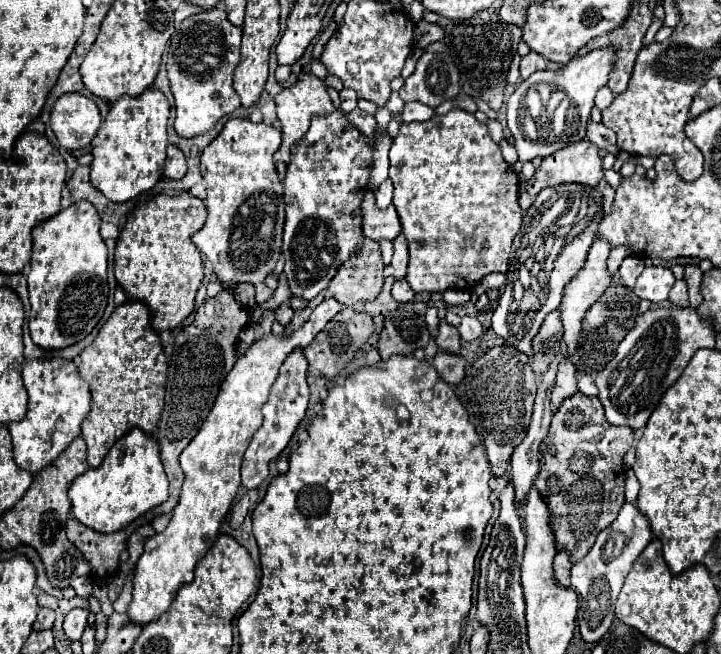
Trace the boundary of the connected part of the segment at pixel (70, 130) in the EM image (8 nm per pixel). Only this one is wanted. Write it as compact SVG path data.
M78 93L62 95L50 113L50 127L58 143L68 151L88 147L100 123L102 119L96 103Z

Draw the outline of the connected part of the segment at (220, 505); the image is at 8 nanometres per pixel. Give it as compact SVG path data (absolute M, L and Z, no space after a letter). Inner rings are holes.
M332 297L324 299L312 311L310 319L302 325L302 329L296 329L290 335L270 333L266 337L260 337L246 349L246 353L238 355L236 365L226 375L220 387L212 411L208 413L196 437L180 455L180 465L186 479L182 485L180 503L172 511L174 517L162 533L156 533L146 541L144 553L136 563L134 599L128 607L132 623L146 625L158 619L164 611L168 611L178 589L184 583L192 583L196 563L206 555L210 545L216 541L218 529L238 493L242 455L252 435L262 425L262 405L268 401L280 365L292 351L306 349L338 311L342 311L342 303L338 303Z

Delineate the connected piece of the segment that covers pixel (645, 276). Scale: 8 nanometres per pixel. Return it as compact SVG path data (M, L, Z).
M646 267L634 285L634 293L650 303L660 303L668 299L674 285L674 275L666 267Z

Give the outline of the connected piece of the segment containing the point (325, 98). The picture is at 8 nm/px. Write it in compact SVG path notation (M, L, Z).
M300 73L298 81L292 87L286 87L276 95L276 113L278 113L280 127L282 127L282 145L274 153L274 161L286 163L286 159L290 159L292 145L298 141L298 137L302 137L308 131L310 115L314 115L314 113L324 115L330 111L334 111L334 105L330 101L328 91L326 91L326 83L322 79L318 79L314 73Z

